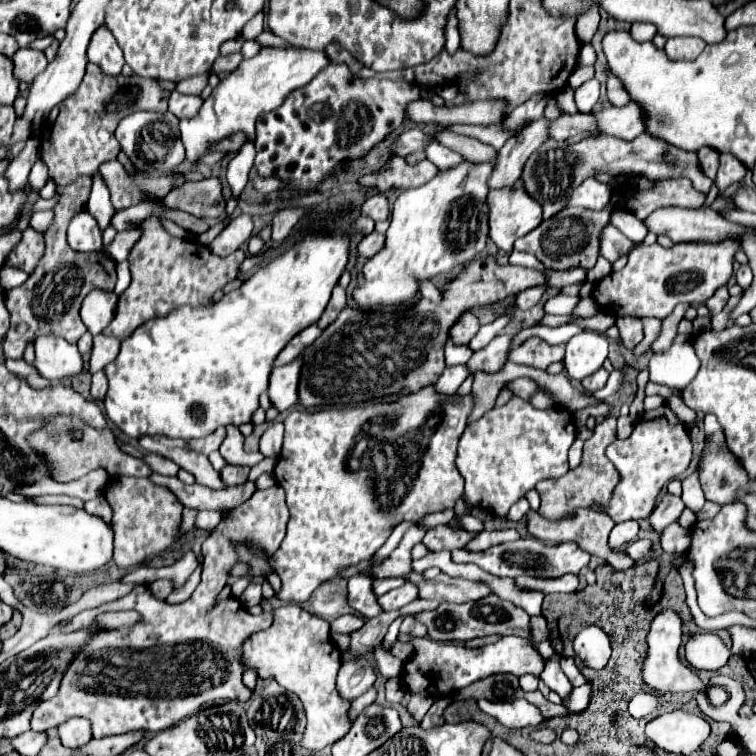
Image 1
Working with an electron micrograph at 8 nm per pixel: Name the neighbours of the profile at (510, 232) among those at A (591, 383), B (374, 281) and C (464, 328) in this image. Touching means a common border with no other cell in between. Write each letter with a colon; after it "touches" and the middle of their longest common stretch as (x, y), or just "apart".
A: apart
B: touches (488, 214)
C: apart

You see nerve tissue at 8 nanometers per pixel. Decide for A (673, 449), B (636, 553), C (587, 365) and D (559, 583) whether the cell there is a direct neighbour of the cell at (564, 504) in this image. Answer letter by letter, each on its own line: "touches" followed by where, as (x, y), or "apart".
A: touches (616, 469)
B: apart
C: apart
D: apart

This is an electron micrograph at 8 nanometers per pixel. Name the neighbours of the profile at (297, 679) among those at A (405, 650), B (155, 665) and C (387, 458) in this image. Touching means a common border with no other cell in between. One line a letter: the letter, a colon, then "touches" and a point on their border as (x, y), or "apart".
A: apart
B: touches (256, 632)
C: touches (290, 602)

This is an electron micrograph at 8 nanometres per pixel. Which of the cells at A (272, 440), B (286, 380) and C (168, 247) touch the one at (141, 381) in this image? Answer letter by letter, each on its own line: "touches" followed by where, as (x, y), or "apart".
A: apart
B: touches (269, 378)
C: touches (165, 315)

